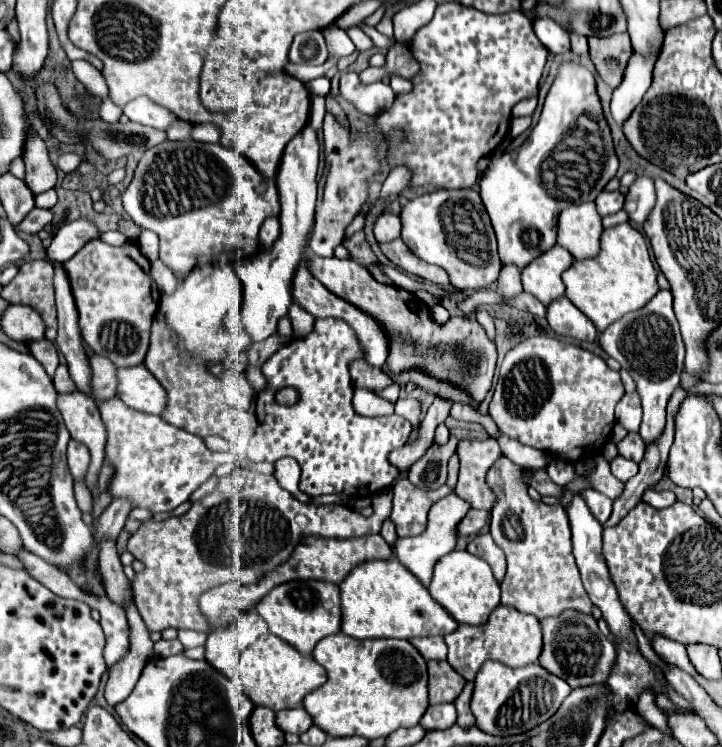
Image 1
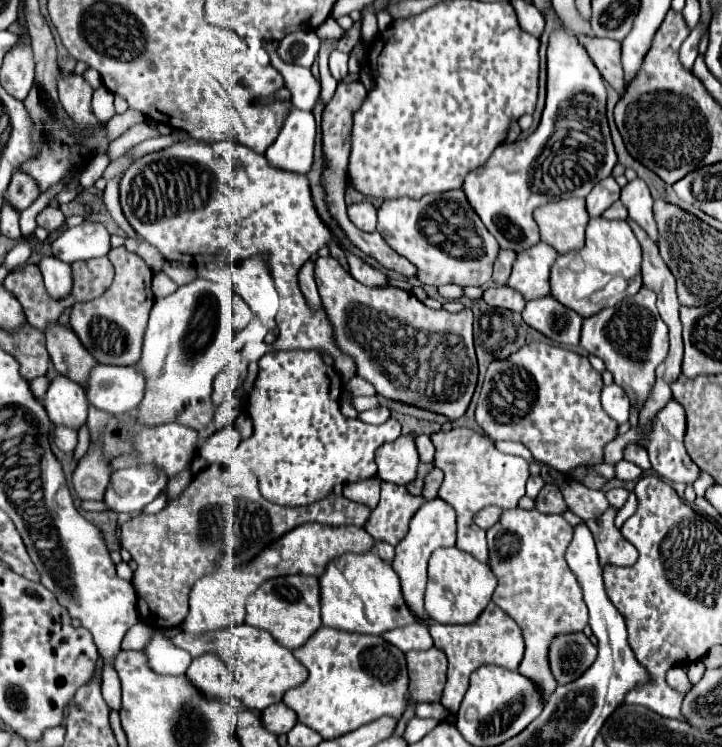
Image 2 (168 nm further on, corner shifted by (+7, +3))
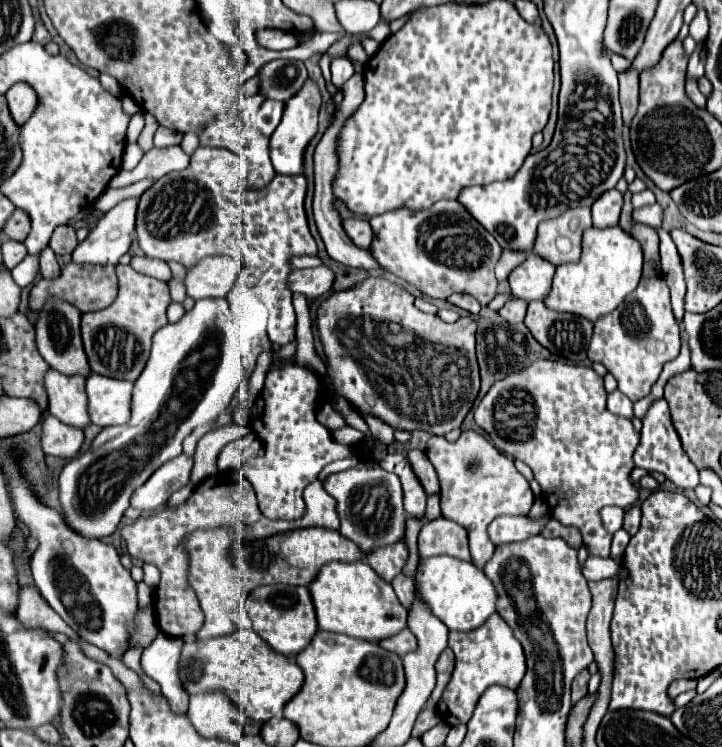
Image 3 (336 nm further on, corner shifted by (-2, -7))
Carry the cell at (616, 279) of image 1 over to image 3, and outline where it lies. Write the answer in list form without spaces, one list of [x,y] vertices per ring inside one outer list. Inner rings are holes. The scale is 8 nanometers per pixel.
[[[590,227],[584,231],[582,239],[582,259],[578,263],[566,263],[556,269],[552,291],[544,299],[546,307],[554,311],[566,311],[588,321],[598,321],[600,317],[612,313],[626,297],[636,291],[642,277],[642,251],[640,243],[632,239],[622,227],[596,229]]]

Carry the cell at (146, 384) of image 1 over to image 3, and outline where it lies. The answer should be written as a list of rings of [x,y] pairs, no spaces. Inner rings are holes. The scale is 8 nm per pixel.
[[[92,373],[86,379],[88,411],[94,425],[124,425],[130,419],[134,383]]]

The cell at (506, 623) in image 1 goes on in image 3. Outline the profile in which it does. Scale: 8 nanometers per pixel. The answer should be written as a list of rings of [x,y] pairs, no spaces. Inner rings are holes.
[[[494,613],[482,627],[474,631],[468,631],[468,633],[450,631],[448,647],[456,655],[456,669],[438,703],[438,711],[442,721],[450,727],[470,721],[474,705],[486,687],[504,685],[504,687],[516,689],[526,673],[526,659],[524,659],[520,641],[512,635],[512,629],[498,613]]]

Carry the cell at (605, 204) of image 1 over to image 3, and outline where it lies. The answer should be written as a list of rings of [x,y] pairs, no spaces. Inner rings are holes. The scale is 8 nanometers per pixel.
[[[616,189],[606,191],[606,193],[604,193],[600,199],[596,199],[596,203],[592,205],[592,221],[594,221],[594,227],[604,229],[604,227],[618,225],[622,205],[624,205],[624,197],[622,197],[620,191],[616,191]]]

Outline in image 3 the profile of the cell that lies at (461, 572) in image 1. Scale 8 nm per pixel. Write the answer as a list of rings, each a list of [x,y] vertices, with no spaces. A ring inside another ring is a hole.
[[[438,555],[420,563],[418,587],[422,599],[432,607],[432,613],[450,631],[472,631],[478,629],[492,613],[496,613],[498,593],[486,573],[468,561],[456,557]]]

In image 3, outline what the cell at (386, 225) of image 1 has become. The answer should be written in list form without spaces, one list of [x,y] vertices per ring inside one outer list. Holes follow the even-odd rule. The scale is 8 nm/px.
[[[352,217],[344,221],[344,231],[348,233],[348,237],[360,245],[360,247],[370,247],[372,239],[374,239],[374,231],[368,219],[360,219],[360,217]]]

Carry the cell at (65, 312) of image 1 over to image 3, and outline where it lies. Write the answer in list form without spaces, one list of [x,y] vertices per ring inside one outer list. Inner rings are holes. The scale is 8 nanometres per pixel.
[[[46,247],[46,249],[42,251],[42,255],[40,255],[40,273],[42,273],[42,277],[46,277],[46,279],[56,279],[56,277],[60,277],[60,265],[58,265],[56,255],[52,253],[50,247]]]

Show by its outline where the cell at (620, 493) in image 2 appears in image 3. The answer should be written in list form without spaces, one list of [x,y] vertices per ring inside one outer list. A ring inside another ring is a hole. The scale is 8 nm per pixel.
[[[638,505],[626,509],[626,513],[624,513],[624,529],[626,529],[630,535],[634,535],[634,533],[638,531],[638,527],[640,527],[640,517],[642,517],[642,511],[640,511]]]

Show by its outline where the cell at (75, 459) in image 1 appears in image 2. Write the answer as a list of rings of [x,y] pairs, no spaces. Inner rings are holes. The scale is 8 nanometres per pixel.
[[[55,427],[53,429],[53,441],[59,449],[65,451],[73,451],[77,445],[77,431],[75,429],[67,429],[67,427]]]

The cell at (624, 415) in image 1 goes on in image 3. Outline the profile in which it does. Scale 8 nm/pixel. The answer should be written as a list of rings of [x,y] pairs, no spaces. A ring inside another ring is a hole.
[[[614,391],[614,393],[608,395],[608,411],[614,413],[614,415],[632,419],[632,417],[634,417],[632,405],[634,405],[634,403],[632,403],[624,393],[620,393],[620,391]]]

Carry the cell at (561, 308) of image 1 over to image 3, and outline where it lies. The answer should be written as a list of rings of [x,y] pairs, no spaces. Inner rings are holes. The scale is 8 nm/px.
[[[542,301],[528,303],[526,327],[534,339],[552,353],[580,363],[586,359],[592,337],[592,323],[572,313],[558,313],[548,309]]]

